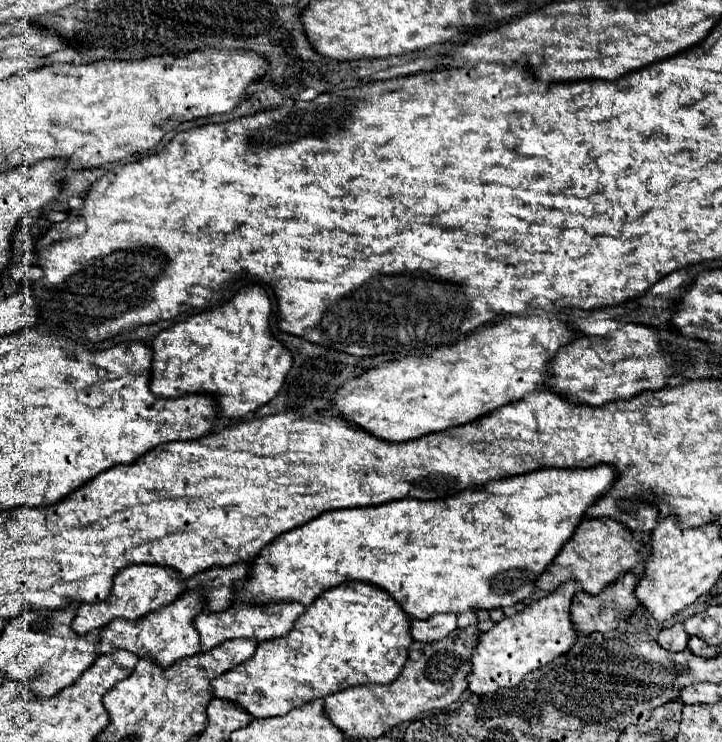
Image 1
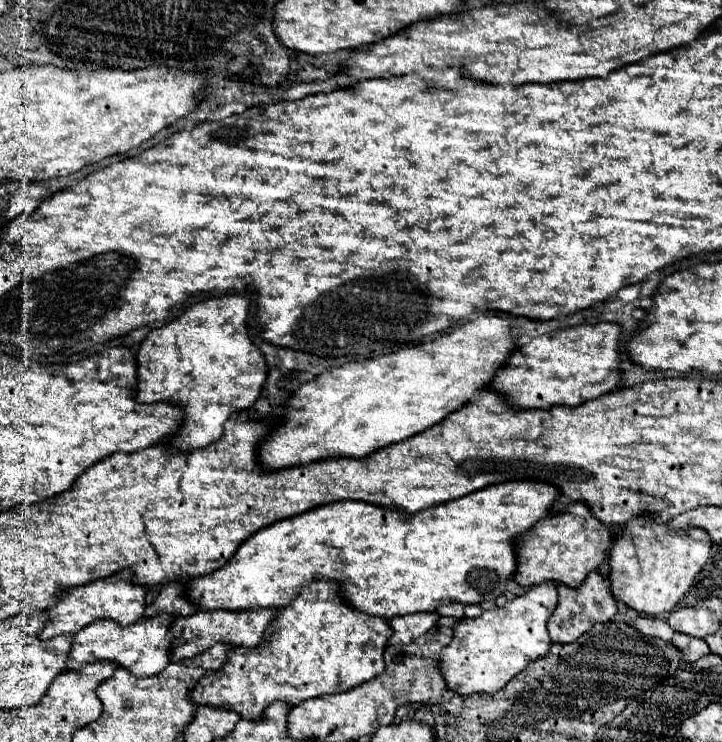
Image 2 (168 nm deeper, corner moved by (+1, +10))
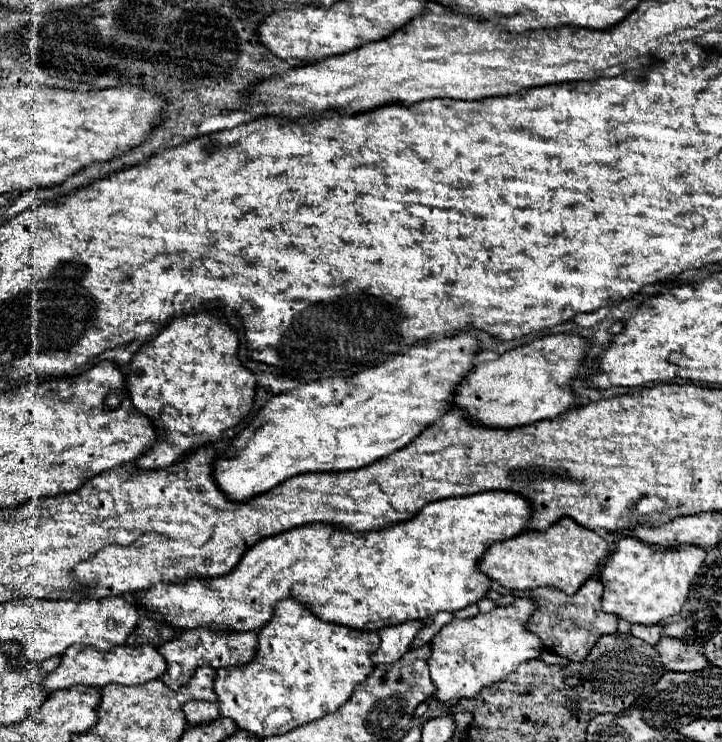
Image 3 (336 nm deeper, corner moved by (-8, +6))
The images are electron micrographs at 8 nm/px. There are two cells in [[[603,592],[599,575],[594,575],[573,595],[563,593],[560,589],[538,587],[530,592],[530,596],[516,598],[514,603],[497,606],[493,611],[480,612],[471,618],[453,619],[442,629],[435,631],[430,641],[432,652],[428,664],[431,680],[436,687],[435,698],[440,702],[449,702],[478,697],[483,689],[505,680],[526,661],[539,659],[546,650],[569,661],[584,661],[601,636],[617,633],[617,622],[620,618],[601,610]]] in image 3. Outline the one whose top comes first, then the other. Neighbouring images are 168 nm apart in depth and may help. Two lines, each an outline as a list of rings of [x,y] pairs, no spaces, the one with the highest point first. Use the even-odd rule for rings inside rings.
[[[599,575],[590,577],[577,593],[569,595],[560,589],[538,587],[530,592],[531,599],[537,601],[537,612],[529,621],[529,629],[541,638],[545,650],[553,651],[569,661],[584,661],[593,645],[601,636],[617,633],[619,617],[601,610],[604,587]]]
[[[531,596],[516,598],[514,603],[497,606],[493,611],[480,612],[471,618],[456,618],[431,638],[429,671],[434,683],[435,698],[440,702],[472,699],[483,689],[498,684],[517,671],[526,661],[536,660],[545,653],[541,638],[529,629],[529,621],[537,612],[537,601]]]

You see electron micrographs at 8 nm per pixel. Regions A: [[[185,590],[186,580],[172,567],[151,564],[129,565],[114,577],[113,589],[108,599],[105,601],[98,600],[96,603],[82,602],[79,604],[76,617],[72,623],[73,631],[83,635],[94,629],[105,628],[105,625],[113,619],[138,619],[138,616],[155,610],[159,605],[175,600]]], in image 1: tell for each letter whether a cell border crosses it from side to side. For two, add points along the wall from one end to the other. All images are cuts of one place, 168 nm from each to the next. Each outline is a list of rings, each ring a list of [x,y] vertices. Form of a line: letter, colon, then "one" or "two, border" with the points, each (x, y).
A: one

